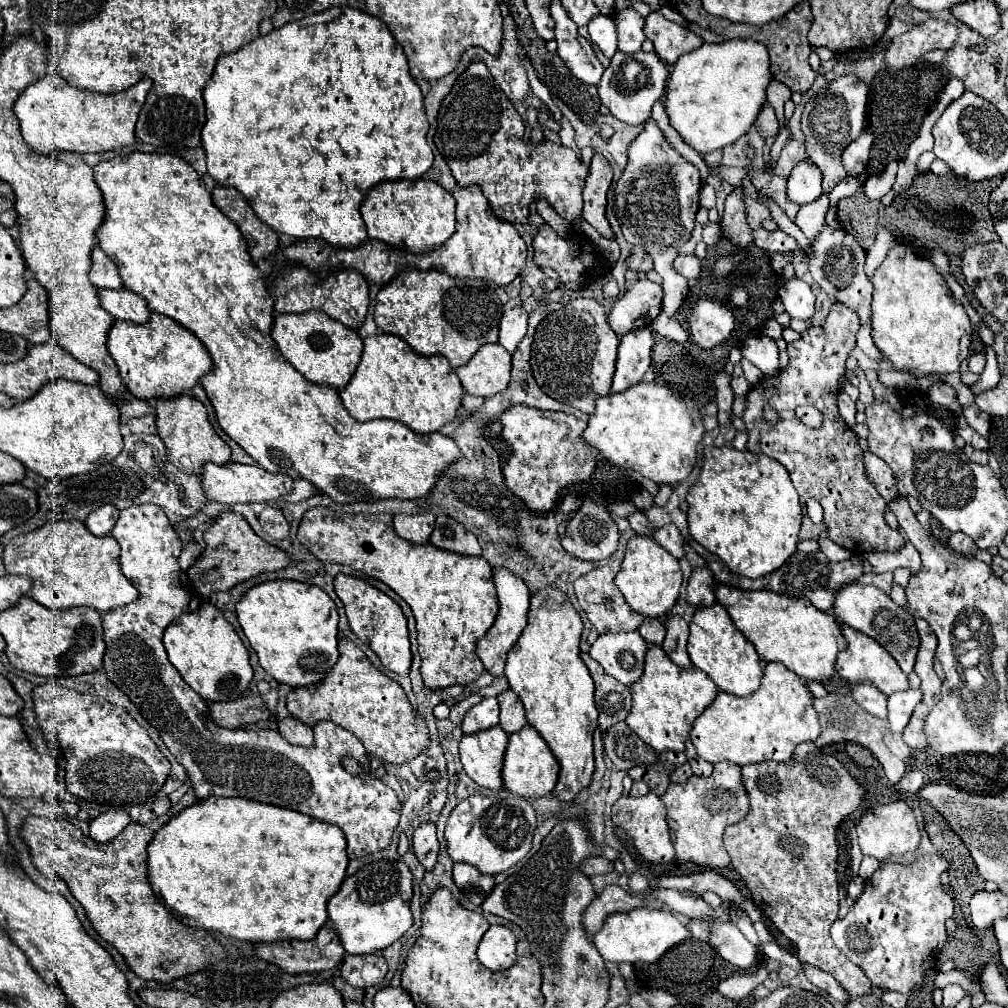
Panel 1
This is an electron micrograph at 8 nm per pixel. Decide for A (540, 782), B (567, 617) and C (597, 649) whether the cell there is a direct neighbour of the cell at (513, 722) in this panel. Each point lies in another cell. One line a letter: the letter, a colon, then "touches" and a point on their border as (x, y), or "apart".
A: touches (519, 729)
B: touches (522, 704)
C: apart

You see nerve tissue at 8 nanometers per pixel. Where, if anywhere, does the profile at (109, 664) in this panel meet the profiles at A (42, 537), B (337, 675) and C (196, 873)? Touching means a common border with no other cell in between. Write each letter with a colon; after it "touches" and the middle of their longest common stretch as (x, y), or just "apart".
A: touches (124, 575)
B: touches (348, 731)
C: touches (288, 809)

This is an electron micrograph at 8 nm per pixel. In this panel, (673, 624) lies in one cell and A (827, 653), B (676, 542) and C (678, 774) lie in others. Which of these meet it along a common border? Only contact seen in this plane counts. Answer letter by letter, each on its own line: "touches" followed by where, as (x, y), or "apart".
A: apart
B: apart
C: apart

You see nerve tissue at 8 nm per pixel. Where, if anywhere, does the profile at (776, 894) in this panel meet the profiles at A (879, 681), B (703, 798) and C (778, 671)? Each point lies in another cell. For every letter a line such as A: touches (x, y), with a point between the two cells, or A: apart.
A: apart
B: touches (740, 820)
C: touches (777, 761)

